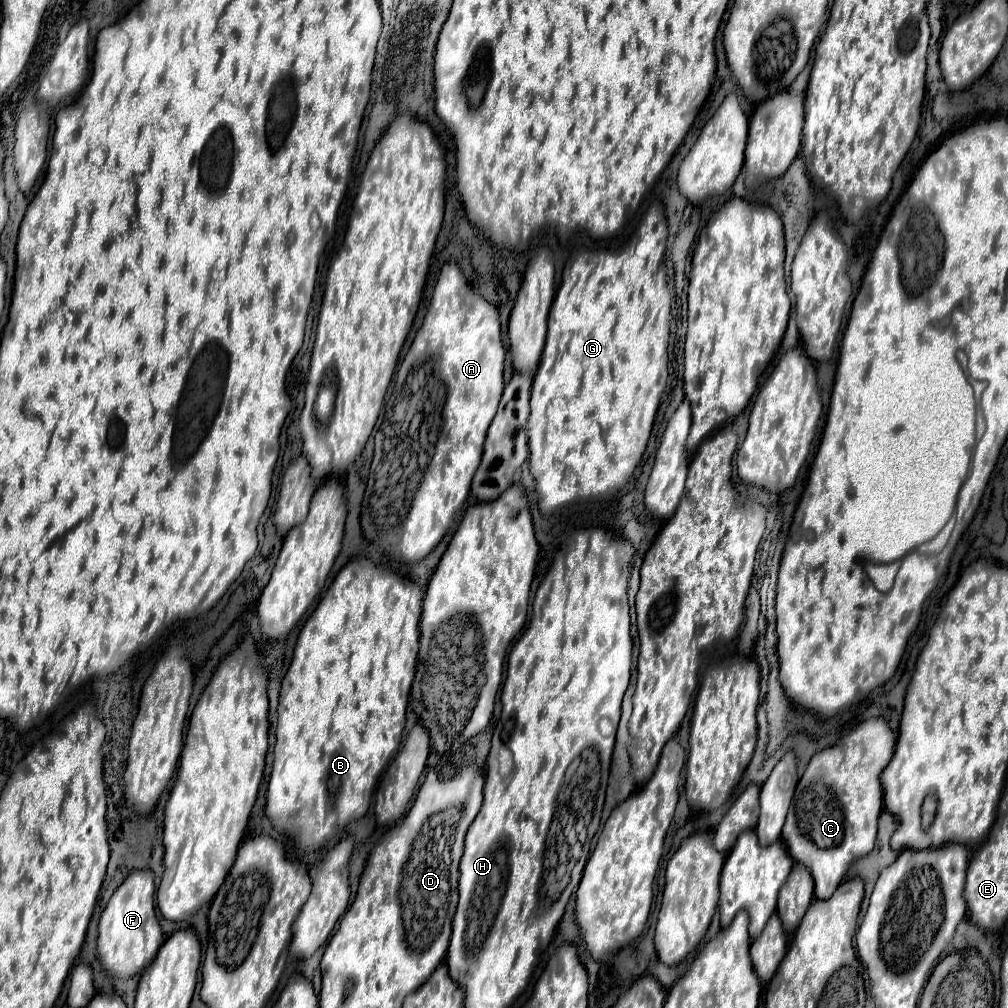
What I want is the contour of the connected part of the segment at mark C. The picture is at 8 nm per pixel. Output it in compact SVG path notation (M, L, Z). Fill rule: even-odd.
M871 717L837 745L815 753L797 785L781 839L789 855L809 867L817 899L829 899L849 865L875 847L877 819L883 809L879 775L893 757L895 741L897 737L887 721L883 717Z

